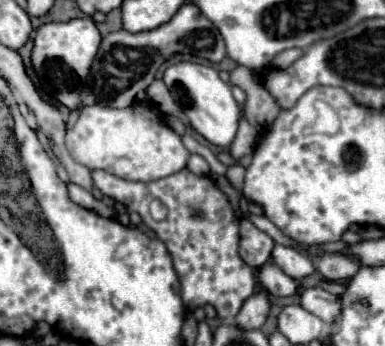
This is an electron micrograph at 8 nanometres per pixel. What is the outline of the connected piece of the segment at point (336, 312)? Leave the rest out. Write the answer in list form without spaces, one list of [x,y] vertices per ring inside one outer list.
[[[316,286],[316,288],[308,288],[300,294],[300,306],[306,308],[308,312],[316,314],[320,320],[334,324],[342,312],[342,298]]]

